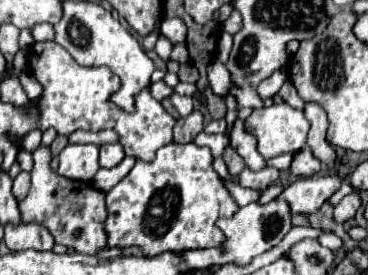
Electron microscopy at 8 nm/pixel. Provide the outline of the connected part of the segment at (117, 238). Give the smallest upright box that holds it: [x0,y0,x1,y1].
[106,144,238,256]

